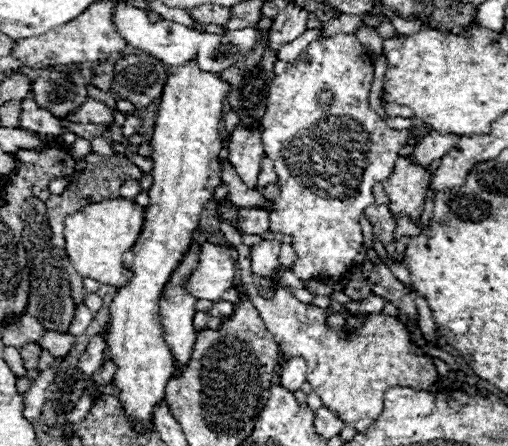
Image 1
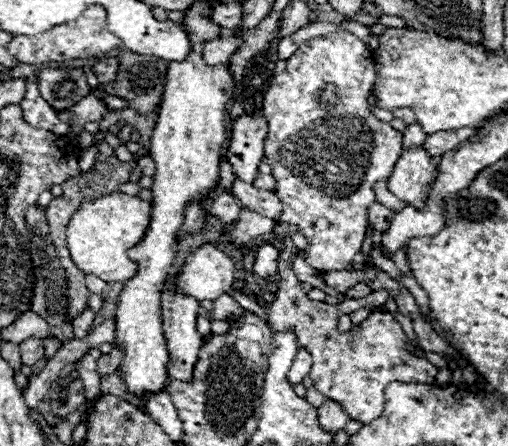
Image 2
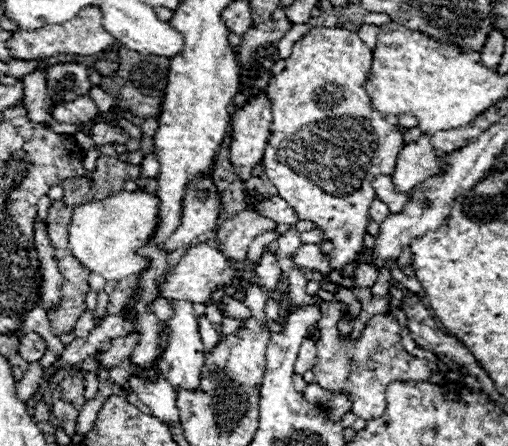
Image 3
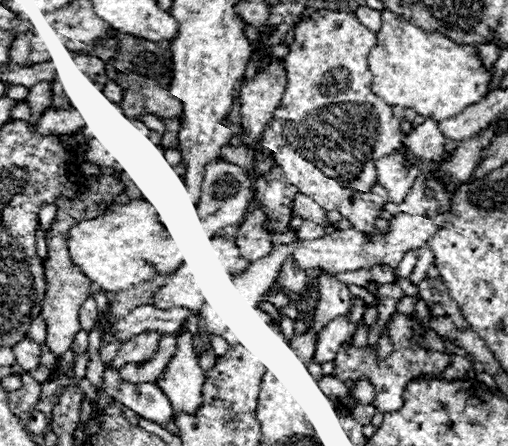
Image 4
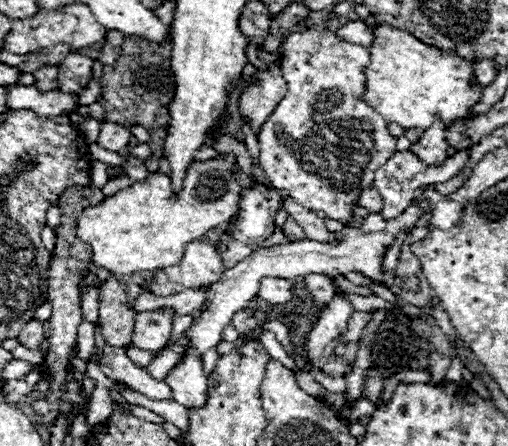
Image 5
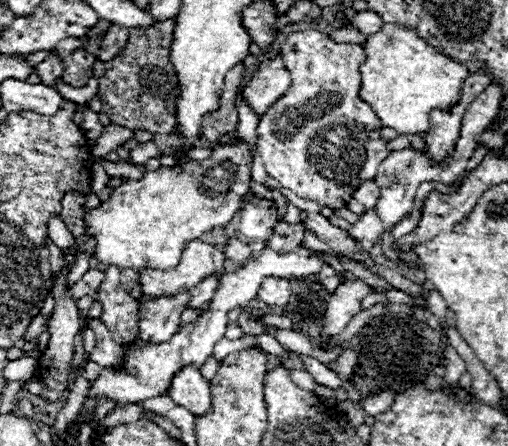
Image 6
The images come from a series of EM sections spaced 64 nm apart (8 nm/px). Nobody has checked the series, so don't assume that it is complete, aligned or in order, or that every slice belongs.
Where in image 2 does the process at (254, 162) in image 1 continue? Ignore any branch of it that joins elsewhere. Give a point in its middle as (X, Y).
(247, 142)

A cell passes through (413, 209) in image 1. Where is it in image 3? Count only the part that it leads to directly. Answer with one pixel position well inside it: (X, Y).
(418, 161)

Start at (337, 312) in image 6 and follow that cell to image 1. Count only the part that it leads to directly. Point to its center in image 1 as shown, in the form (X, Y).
(293, 375)

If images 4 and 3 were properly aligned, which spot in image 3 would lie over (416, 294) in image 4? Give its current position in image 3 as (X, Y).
(398, 298)

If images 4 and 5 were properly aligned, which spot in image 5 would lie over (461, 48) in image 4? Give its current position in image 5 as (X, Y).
(462, 58)

